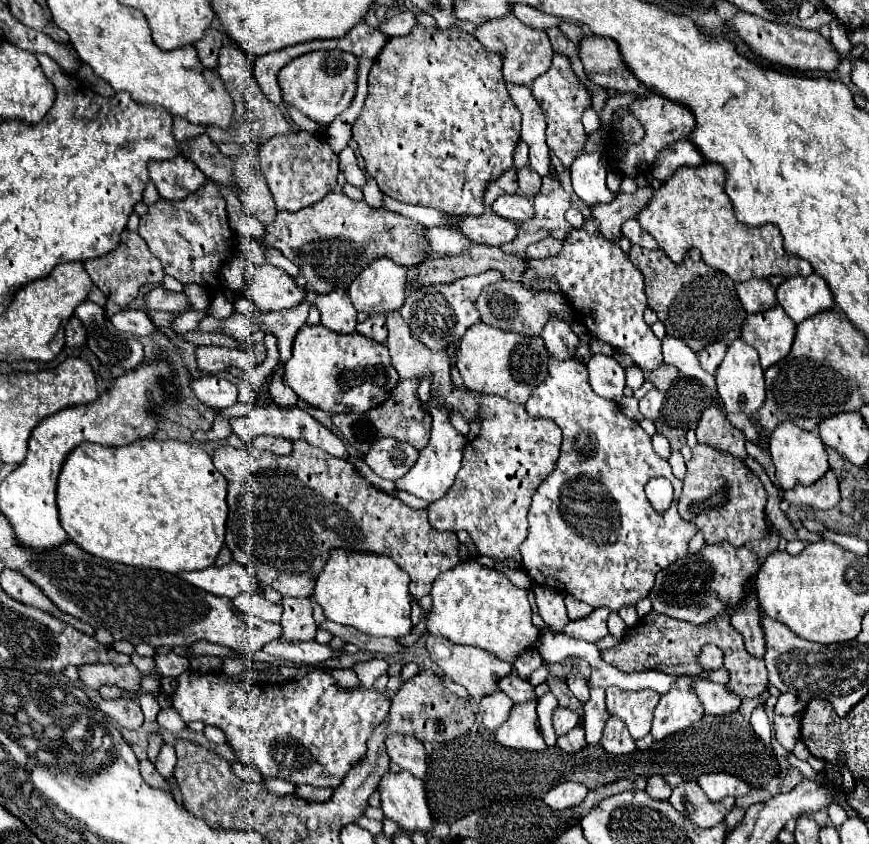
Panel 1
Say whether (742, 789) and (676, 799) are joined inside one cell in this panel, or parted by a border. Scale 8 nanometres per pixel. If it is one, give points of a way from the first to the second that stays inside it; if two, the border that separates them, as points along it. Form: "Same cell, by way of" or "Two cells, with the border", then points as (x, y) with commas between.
Two cells, with the border (697, 781), (703, 792), (707, 795), (707, 798), (713, 802), (720, 802), (728, 797), (736, 799)

